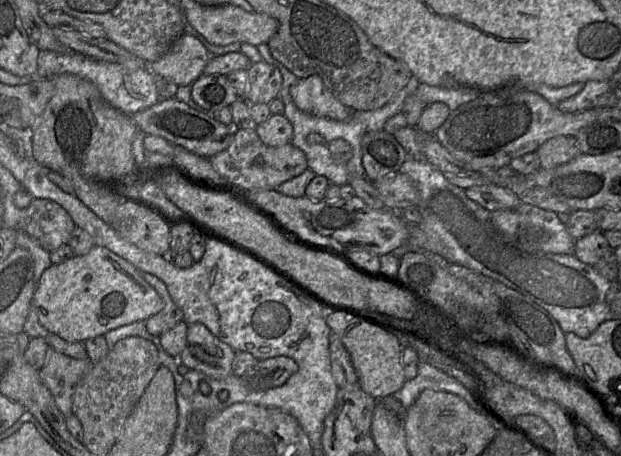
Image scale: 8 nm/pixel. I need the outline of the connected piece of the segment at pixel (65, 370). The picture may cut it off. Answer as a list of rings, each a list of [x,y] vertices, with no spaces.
[[[48,346],[45,362],[39,370],[39,375],[64,417],[73,413],[72,397],[75,387],[89,367],[88,359],[72,358]]]

